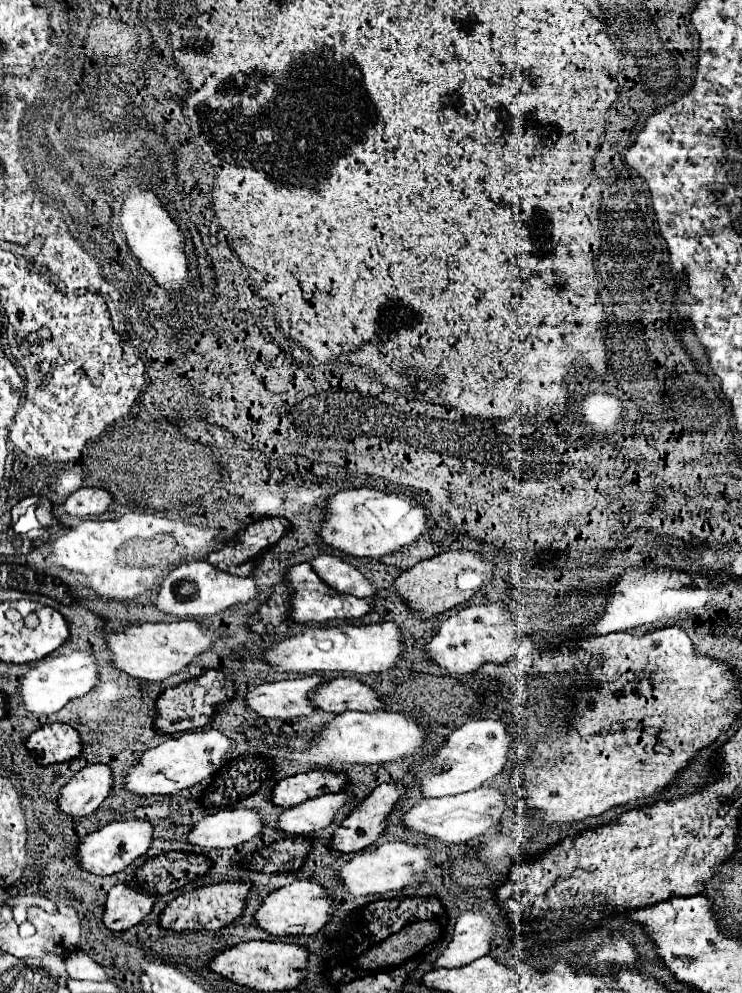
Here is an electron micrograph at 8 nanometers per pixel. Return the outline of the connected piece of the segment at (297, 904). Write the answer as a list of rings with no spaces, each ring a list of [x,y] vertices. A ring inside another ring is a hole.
[[[295,881],[267,895],[263,905],[255,913],[255,921],[271,935],[313,935],[321,931],[335,913],[335,899],[325,885],[313,881]]]

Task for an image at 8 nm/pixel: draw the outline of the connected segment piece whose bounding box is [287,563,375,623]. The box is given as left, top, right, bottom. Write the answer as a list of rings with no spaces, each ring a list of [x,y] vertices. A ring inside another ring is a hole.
[[[301,563],[295,565],[287,579],[291,581],[293,587],[293,595],[291,595],[291,617],[299,623],[331,623],[331,621],[345,621],[345,619],[361,619],[365,615],[369,615],[375,607],[373,599],[359,599],[347,593],[339,593],[335,589],[329,589],[329,585],[325,581],[321,581],[321,577],[313,571],[313,567],[309,563]]]

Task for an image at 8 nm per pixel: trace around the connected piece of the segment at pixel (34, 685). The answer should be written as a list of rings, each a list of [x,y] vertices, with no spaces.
[[[93,649],[55,655],[55,657],[37,661],[31,667],[31,671],[25,675],[21,683],[23,705],[27,711],[35,715],[51,715],[51,713],[57,713],[71,699],[87,695],[91,689],[97,687],[97,683],[99,683],[99,673],[97,673],[97,657]]]

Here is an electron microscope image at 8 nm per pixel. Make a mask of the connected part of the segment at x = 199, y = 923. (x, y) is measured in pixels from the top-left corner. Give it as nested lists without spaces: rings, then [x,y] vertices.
[[[223,881],[217,885],[207,885],[195,891],[187,891],[173,899],[161,913],[161,927],[183,931],[183,929],[221,929],[231,925],[235,919],[239,919],[247,907],[247,895],[251,891],[251,881]]]

